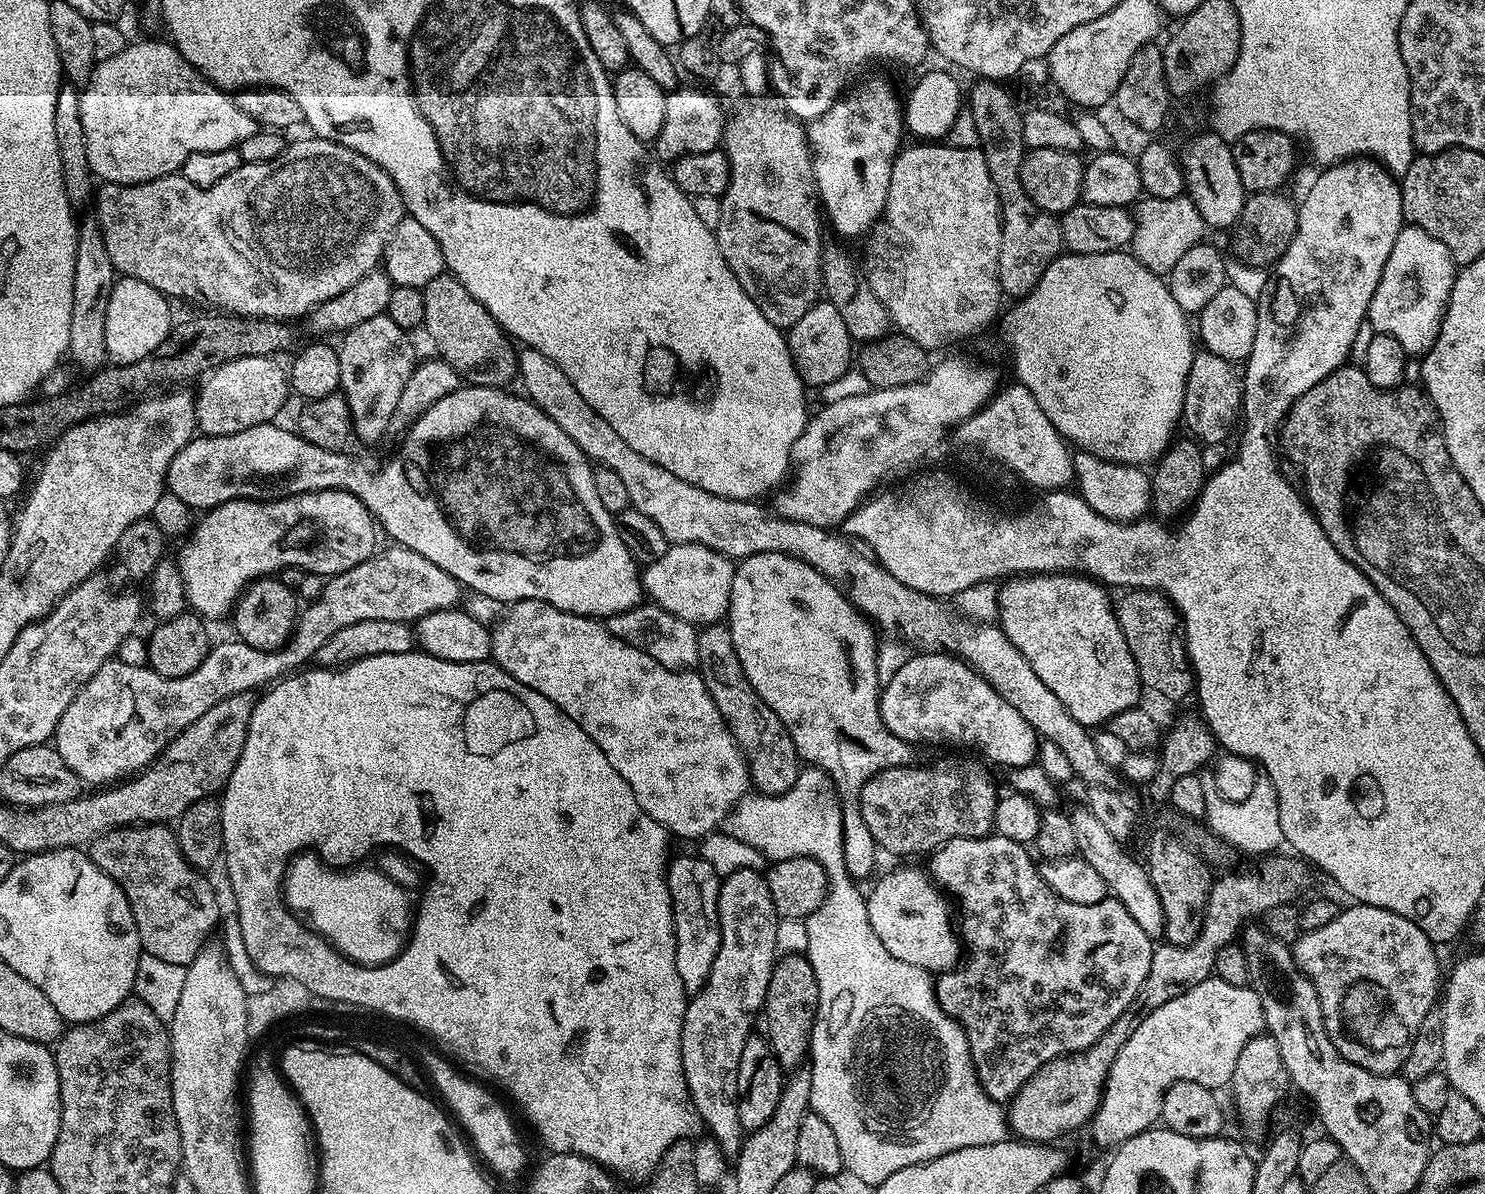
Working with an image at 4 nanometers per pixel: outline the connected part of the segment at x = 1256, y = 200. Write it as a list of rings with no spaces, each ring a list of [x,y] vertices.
[[[1283,191],[1253,192],[1245,195],[1242,214],[1236,219],[1231,229],[1232,253],[1235,259],[1251,267],[1271,269],[1290,246],[1296,233],[1298,218],[1296,217],[1298,204],[1294,199],[1283,196]]]

